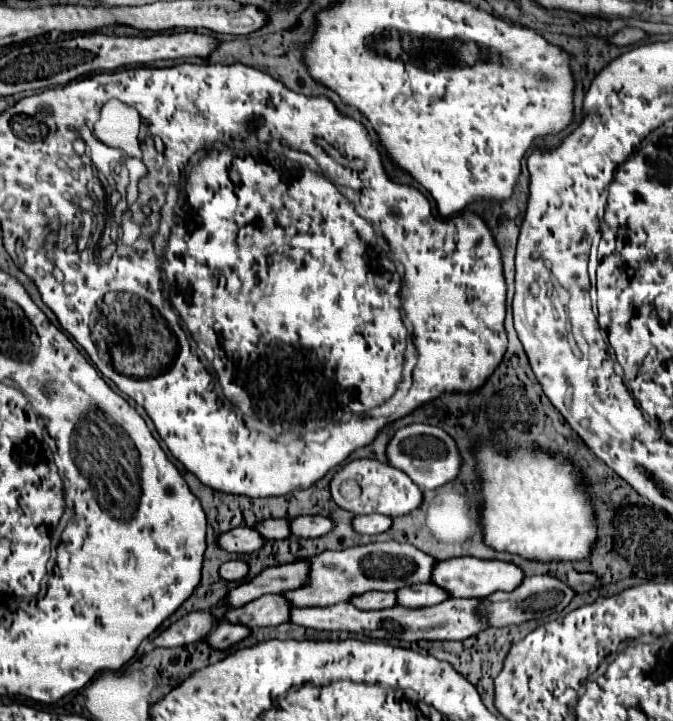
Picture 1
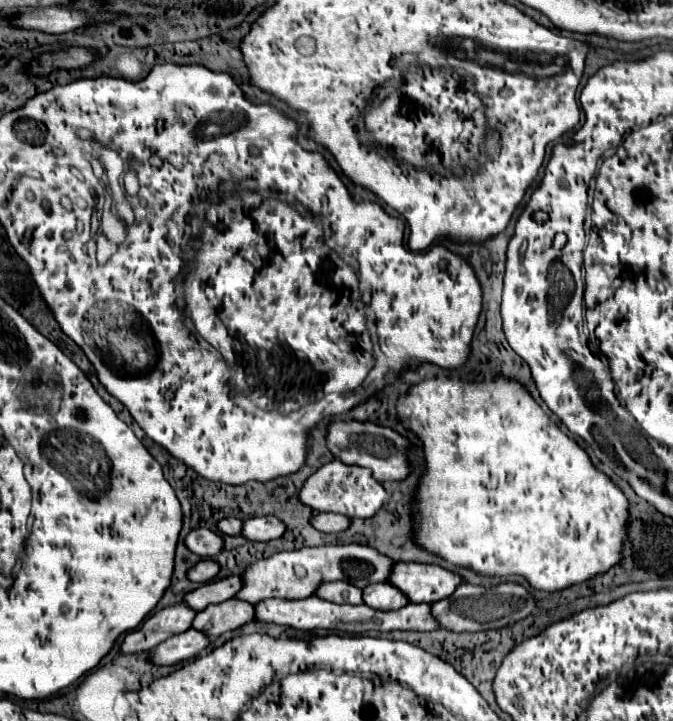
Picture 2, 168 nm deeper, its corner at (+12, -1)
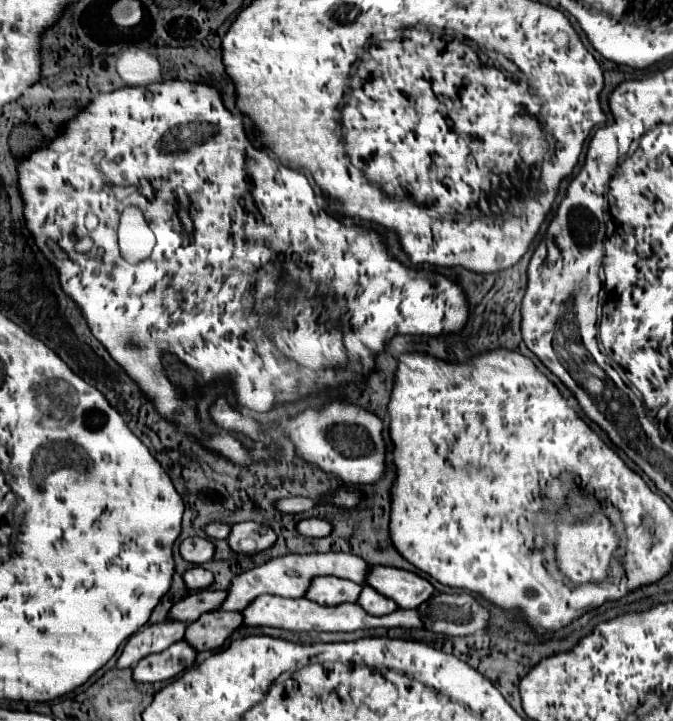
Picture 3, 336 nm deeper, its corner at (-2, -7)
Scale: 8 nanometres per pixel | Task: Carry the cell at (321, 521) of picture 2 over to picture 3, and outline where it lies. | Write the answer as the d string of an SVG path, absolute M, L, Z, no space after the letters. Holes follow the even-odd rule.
M312 517L312 519L300 519L296 523L296 529L306 535L306 537L326 537L332 533L332 525L324 519L318 519L318 517Z

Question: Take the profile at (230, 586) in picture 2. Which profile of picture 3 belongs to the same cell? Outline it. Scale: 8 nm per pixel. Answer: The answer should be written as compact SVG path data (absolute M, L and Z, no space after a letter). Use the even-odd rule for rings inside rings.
M204 589L204 591L192 593L192 595L188 595L186 599L178 601L178 603L170 609L168 619L172 619L172 621L182 621L182 623L192 623L192 621L196 621L202 613L218 609L218 605L222 603L224 597L226 597L226 591L210 591L210 589Z

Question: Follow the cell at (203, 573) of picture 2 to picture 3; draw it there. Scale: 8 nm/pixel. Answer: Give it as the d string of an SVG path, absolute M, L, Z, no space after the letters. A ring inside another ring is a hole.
M192 567L192 569L188 569L188 571L182 575L182 579L184 579L184 583L186 583L188 589L200 591L200 589L206 589L206 587L212 585L214 575L212 575L210 571L202 569L202 567Z

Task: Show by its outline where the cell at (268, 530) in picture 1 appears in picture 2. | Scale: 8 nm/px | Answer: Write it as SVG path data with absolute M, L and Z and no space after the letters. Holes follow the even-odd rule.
M226 517L218 523L218 531L224 535L240 535L242 533L242 519Z

